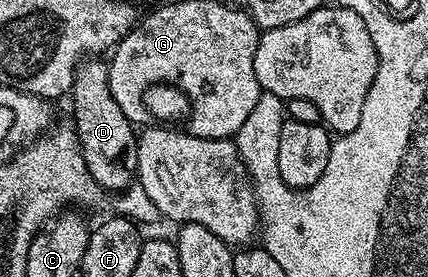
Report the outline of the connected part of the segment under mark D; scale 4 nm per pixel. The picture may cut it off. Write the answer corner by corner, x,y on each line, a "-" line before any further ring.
91,58
88,62
80,63
75,70
75,81
69,93
69,101
71,100
71,112
75,115
75,124
73,123
73,131
79,138
79,148
83,152
83,157
87,163
87,169
95,183
99,185
100,189
107,190
107,188
119,188
123,190
132,183
133,172
127,169
127,164
123,161
123,155
127,151
132,151
133,141
136,139
137,132
133,127
129,118
125,118
124,111
121,106
117,106
117,98
113,98
113,94
109,90
109,74
107,73
107,64
101,62
98,64
98,59

